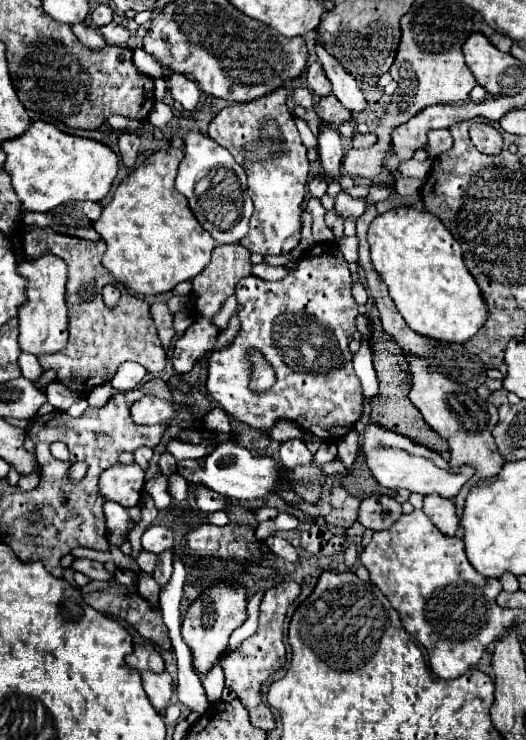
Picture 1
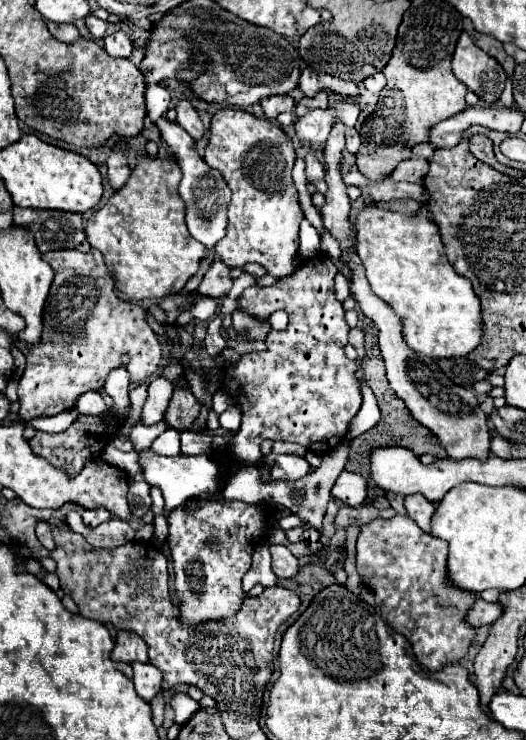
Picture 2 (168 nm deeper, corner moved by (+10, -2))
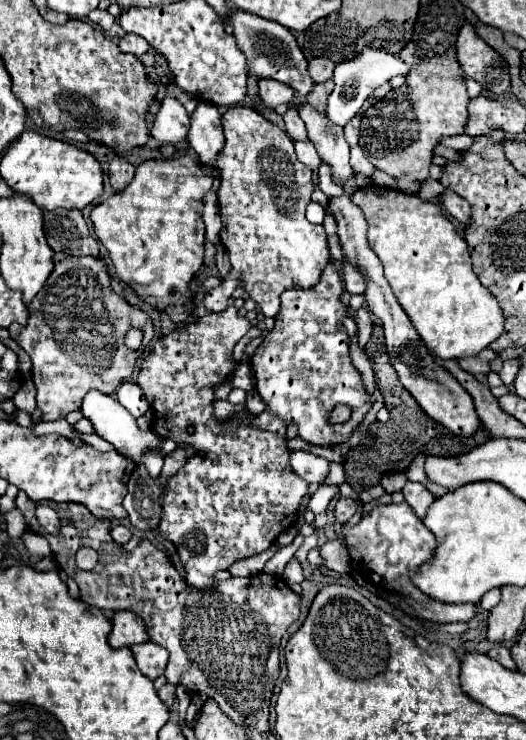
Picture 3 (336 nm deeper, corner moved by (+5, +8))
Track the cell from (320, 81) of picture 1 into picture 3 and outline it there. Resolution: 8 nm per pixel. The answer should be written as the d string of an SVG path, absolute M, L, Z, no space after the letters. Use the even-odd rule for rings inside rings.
M321 57L311 59L309 61L309 75L311 75L313 83L325 83L327 79L331 79L333 67L335 67L335 63L329 59L321 59Z

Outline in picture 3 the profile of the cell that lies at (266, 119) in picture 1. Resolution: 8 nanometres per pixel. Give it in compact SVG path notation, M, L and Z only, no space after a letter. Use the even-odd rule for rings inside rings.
M247 105L229 107L221 115L225 145L217 155L217 167L221 169L221 187L219 187L219 213L223 219L221 243L227 249L233 271L223 283L211 289L205 295L205 307L209 311L225 311L227 299L239 281L245 283L245 291L259 305L265 317L275 317L279 311L279 295L291 287L311 287L319 281L321 269L329 263L329 249L323 225L313 225L305 219L305 207L311 201L313 179L311 169L305 169L297 161L293 139L273 121L265 119L257 109Z

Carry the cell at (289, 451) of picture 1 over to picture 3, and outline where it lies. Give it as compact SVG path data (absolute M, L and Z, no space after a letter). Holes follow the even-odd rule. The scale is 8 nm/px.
M291 451L289 453L289 463L291 463L291 469L293 473L297 473L301 479L305 479L307 483L321 483L325 477L327 477L327 471L329 471L329 461L319 457L319 455L313 455L309 451Z

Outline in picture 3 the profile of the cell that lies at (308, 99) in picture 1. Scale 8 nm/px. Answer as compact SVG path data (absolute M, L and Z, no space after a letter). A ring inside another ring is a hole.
M261 79L259 81L259 97L265 107L275 109L281 103L291 103L295 91L289 85L277 83L273 79Z

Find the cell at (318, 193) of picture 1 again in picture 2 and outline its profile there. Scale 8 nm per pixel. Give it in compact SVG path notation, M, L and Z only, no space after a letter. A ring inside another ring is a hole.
M316 155L314 157L306 157L304 161L306 161L306 177L308 177L308 181L324 179L324 165L316 159Z

